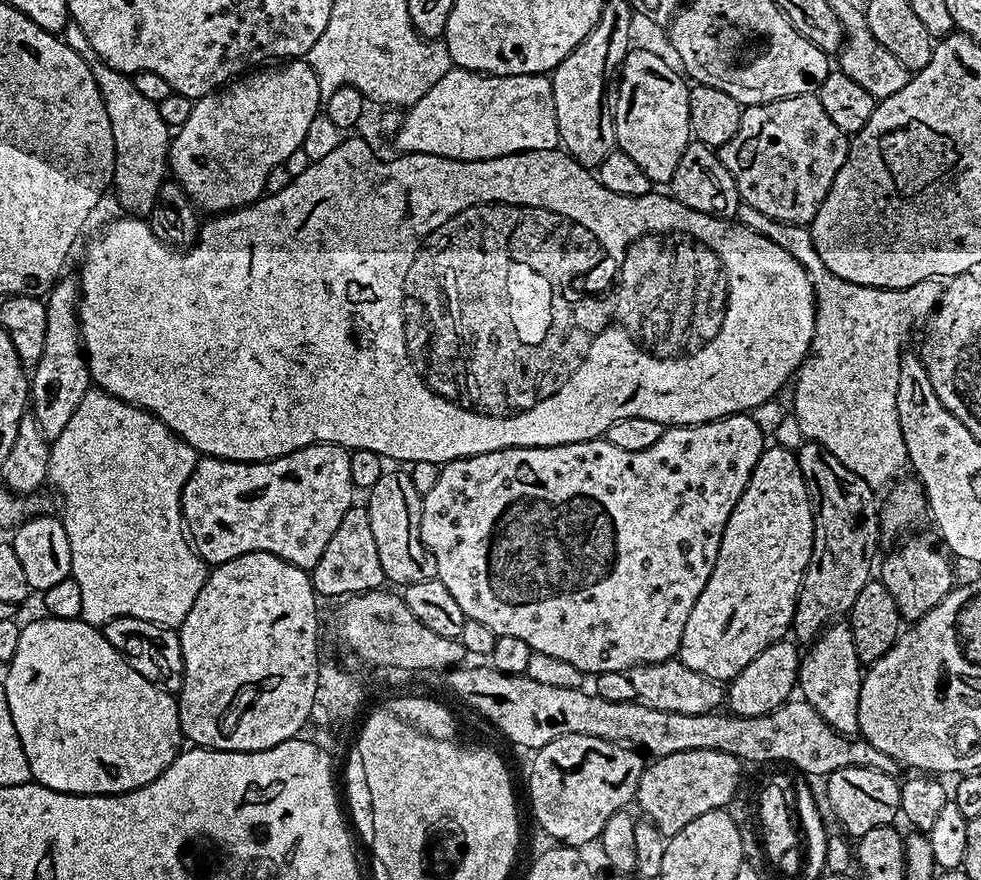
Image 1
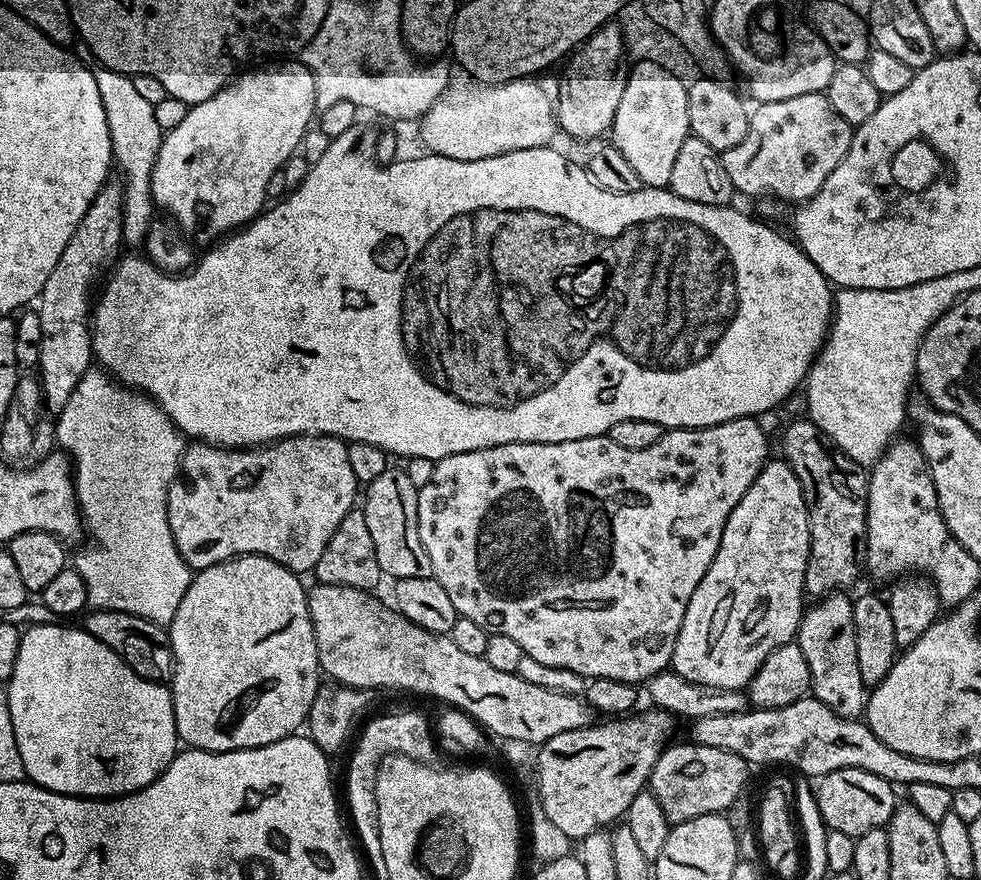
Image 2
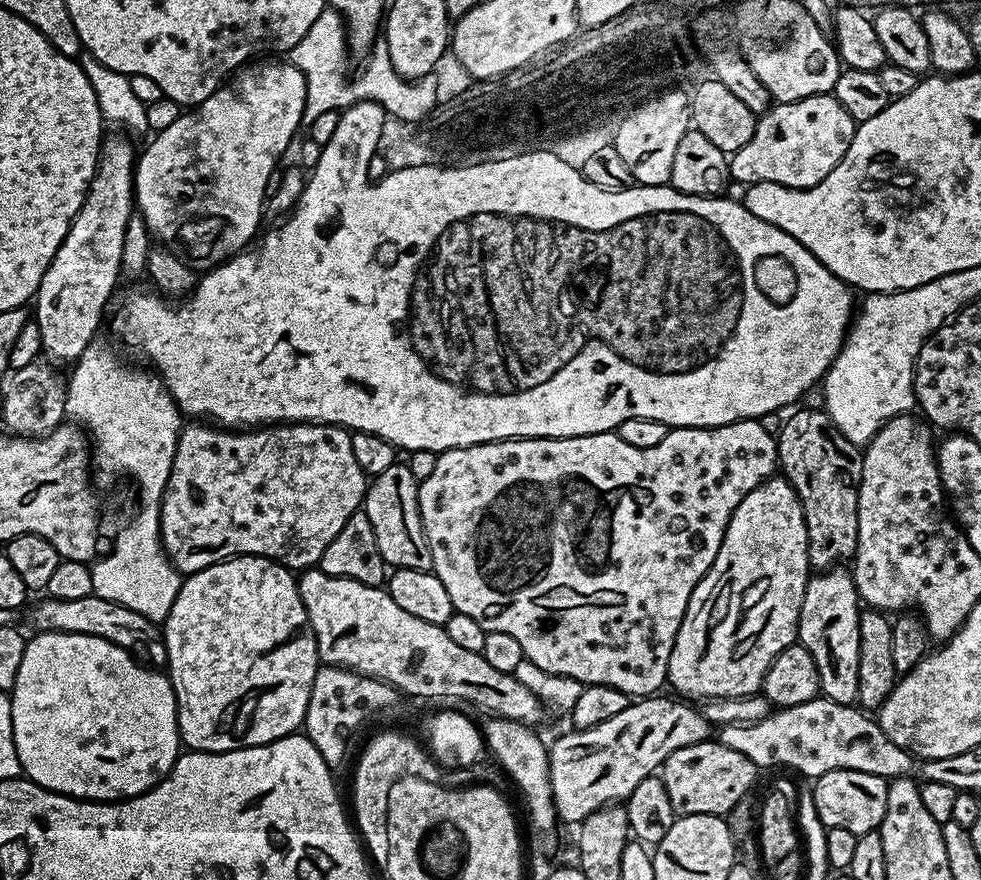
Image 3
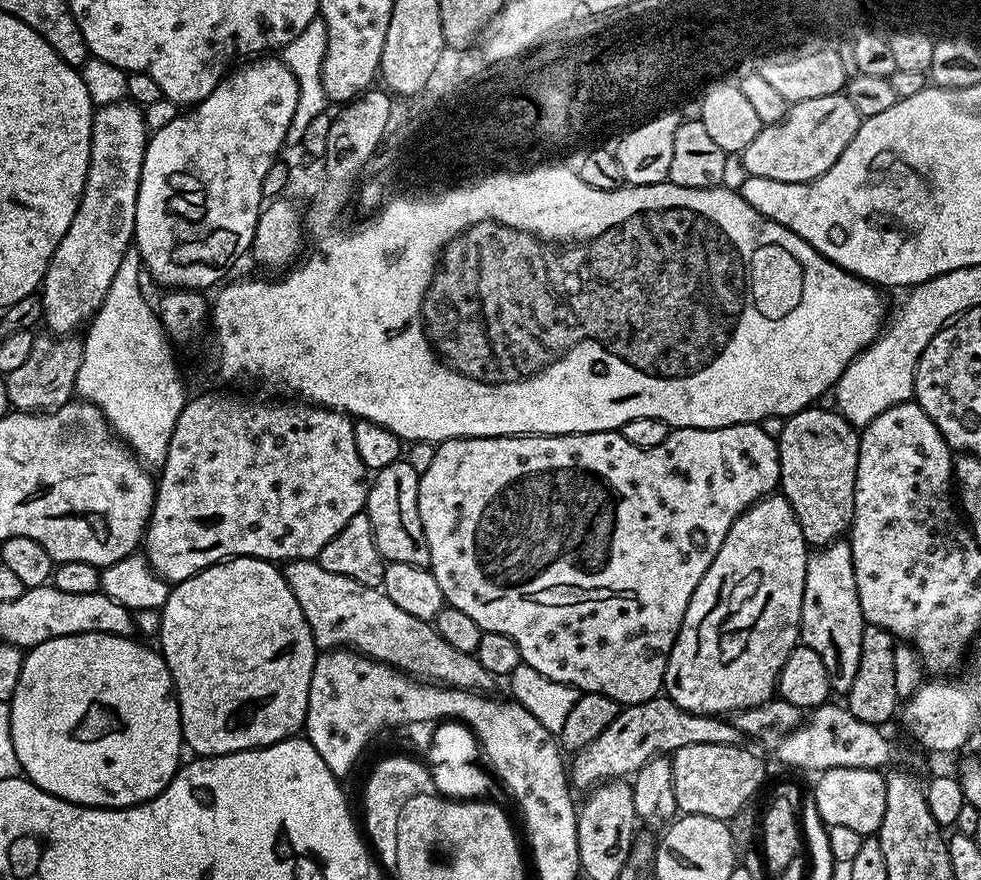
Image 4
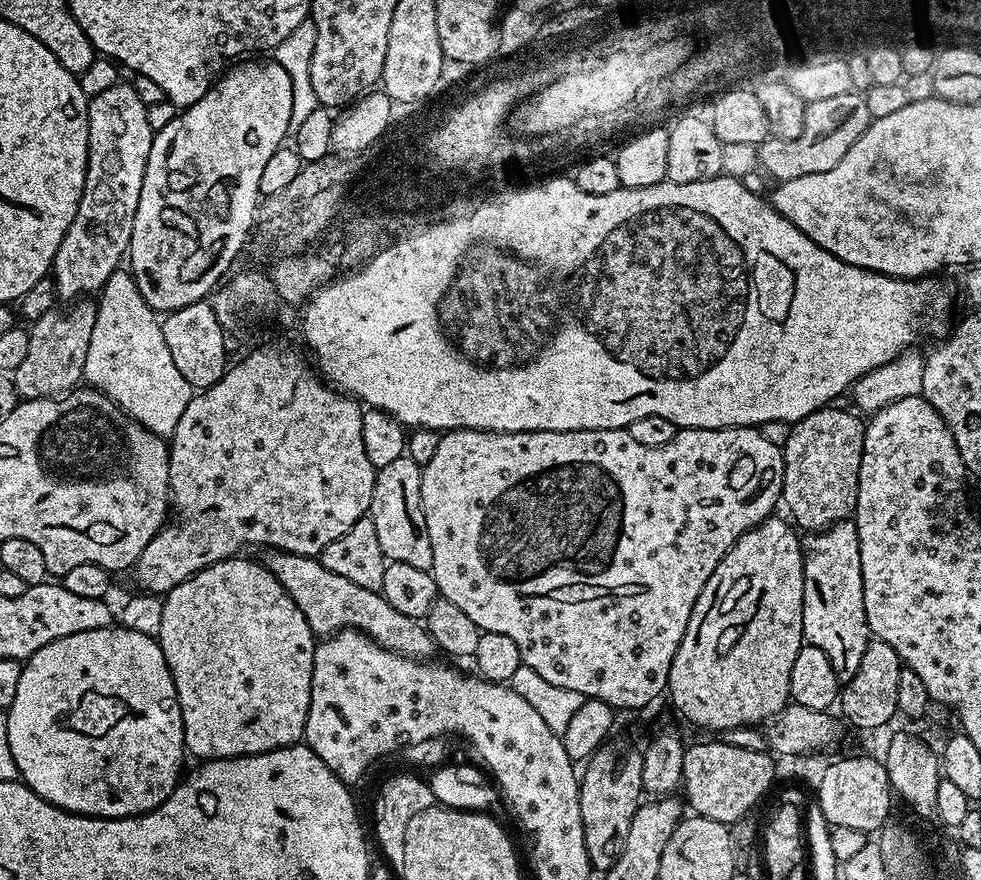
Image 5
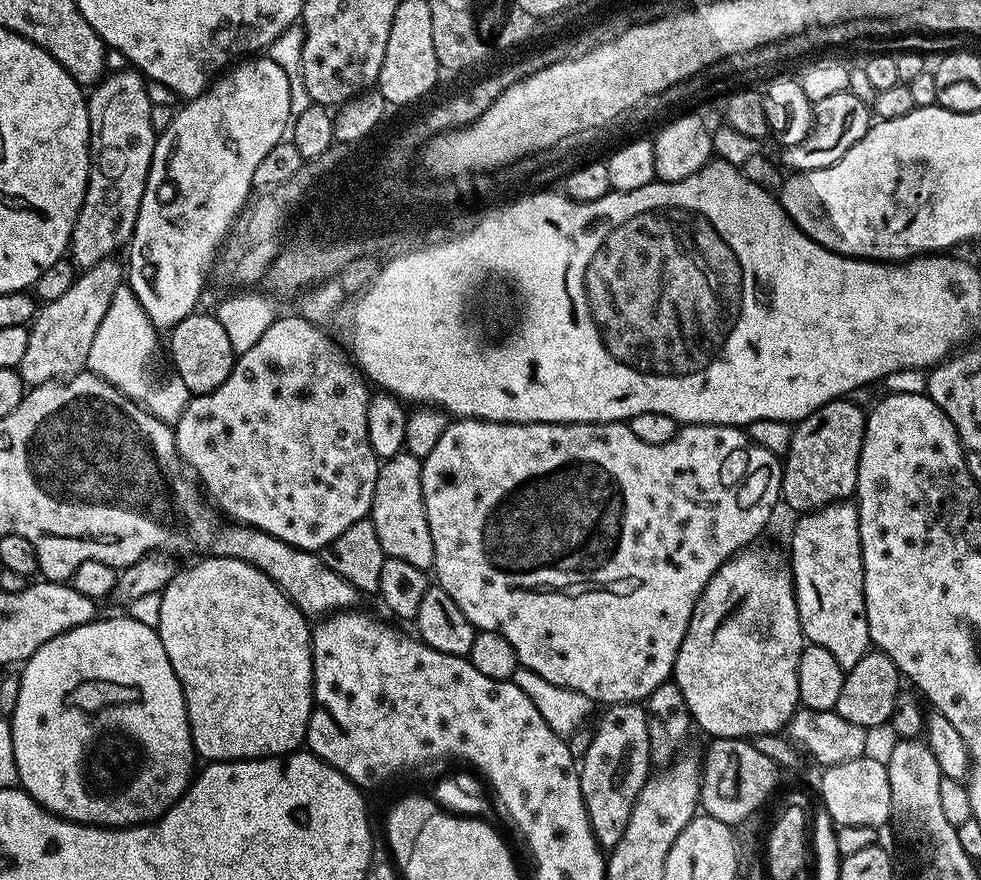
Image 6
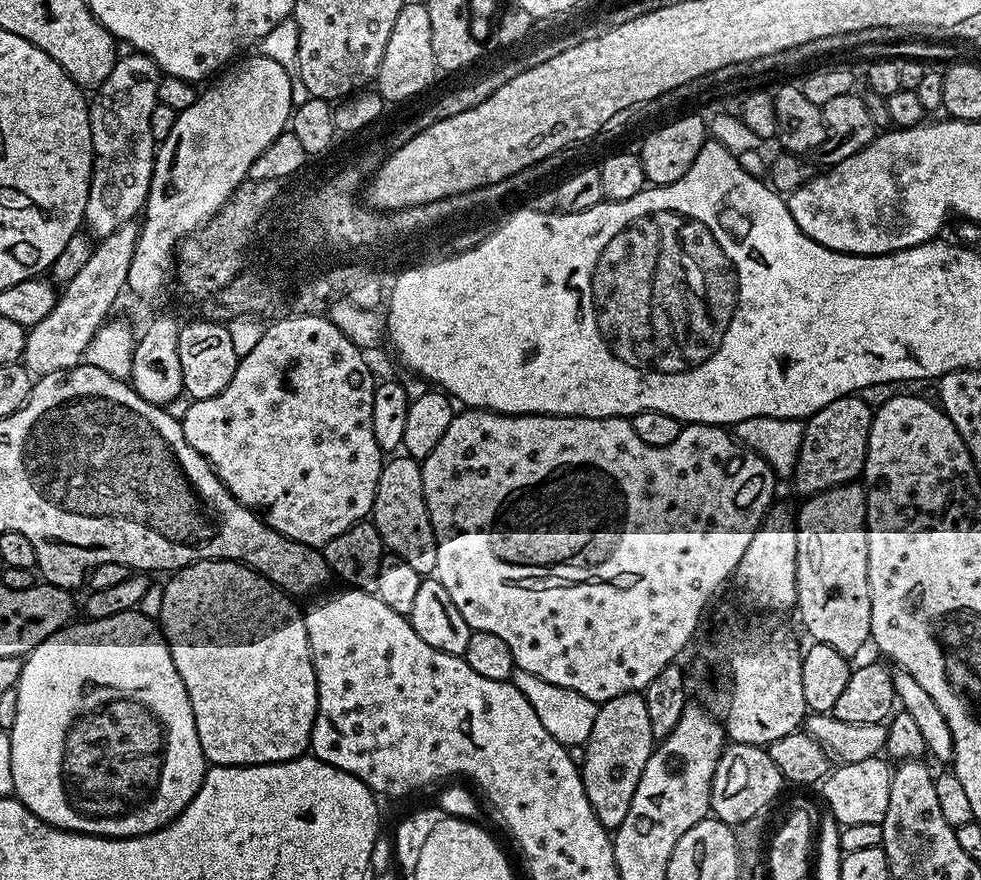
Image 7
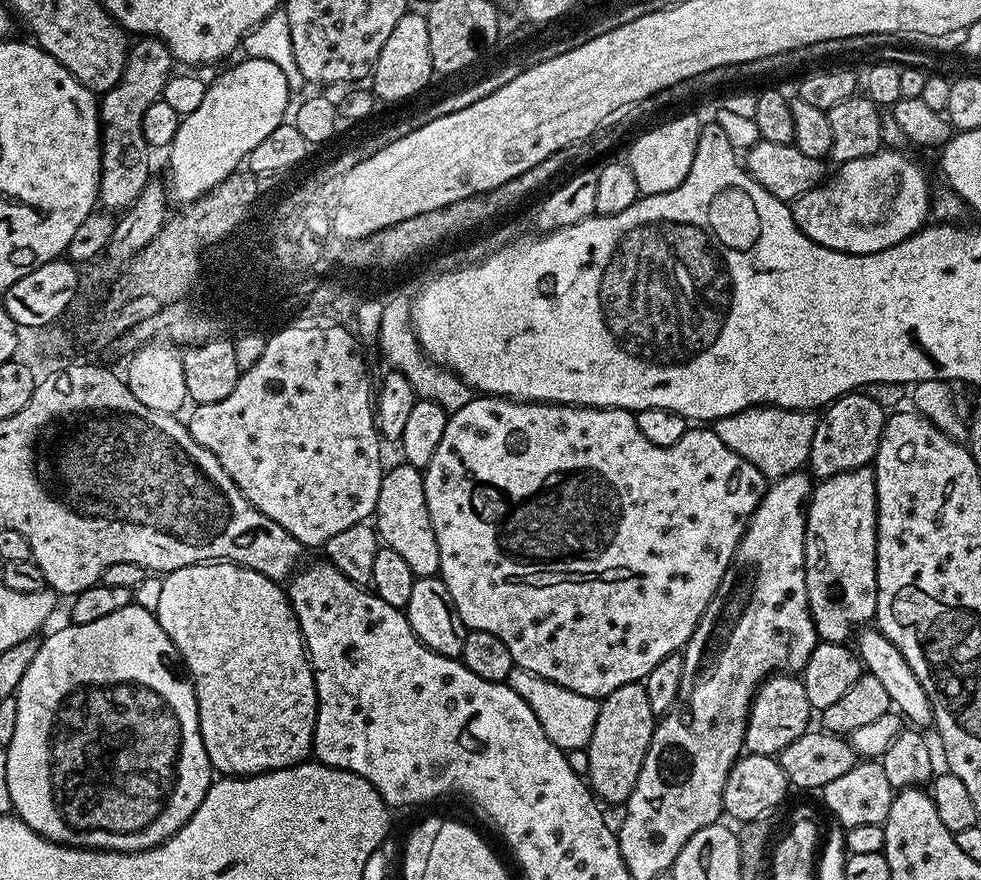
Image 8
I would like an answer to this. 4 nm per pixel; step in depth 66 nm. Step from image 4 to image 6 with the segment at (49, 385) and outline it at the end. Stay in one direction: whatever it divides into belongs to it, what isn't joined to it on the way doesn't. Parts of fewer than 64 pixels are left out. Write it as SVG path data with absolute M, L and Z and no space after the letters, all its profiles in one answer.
M109 258L83 269L70 290L62 294L62 298L54 298L54 302L44 304L37 311L35 320L28 328L26 354L18 369L25 385L35 386L49 384L52 380L67 380L77 372L85 371L94 334L98 334L98 326L102 318L106 318L106 310L110 308L110 298L114 296L114 290L122 287L126 276L121 261L120 264L118 261L119 259Z

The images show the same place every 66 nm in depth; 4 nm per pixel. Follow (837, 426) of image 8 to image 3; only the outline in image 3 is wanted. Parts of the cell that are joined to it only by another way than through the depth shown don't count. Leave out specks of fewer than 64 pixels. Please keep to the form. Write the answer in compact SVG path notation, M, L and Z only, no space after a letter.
M804 408L781 423L776 454L779 471L790 482L804 507L808 563L813 569L823 570L843 565L855 557L858 546L858 490L864 457L861 449L851 444L834 426L827 412L816 408Z

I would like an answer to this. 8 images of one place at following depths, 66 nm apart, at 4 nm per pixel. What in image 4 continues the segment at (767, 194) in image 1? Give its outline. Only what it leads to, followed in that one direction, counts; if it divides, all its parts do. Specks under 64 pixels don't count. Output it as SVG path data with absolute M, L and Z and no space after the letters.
M844 92L826 94L826 98L797 100L789 107L788 115L779 124L763 125L758 138L754 138L750 146L746 146L742 157L747 175L774 178L774 182L810 182L826 174L826 170L830 170L830 166L834 166L834 162L842 158L842 150L846 150L854 134L858 134L861 119L854 102L850 102L850 98Z

